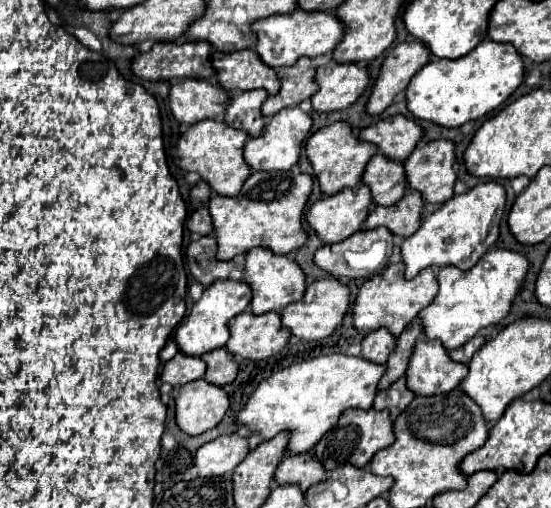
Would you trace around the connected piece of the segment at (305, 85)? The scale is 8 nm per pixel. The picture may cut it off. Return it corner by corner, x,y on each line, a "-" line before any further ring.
300,57
290,67
280,67
278,79
282,83
280,91
262,103
264,117
270,117
286,107
296,107
304,99
310,99
310,95
314,95
314,89
318,89
318,85
314,85
314,69
306,57

